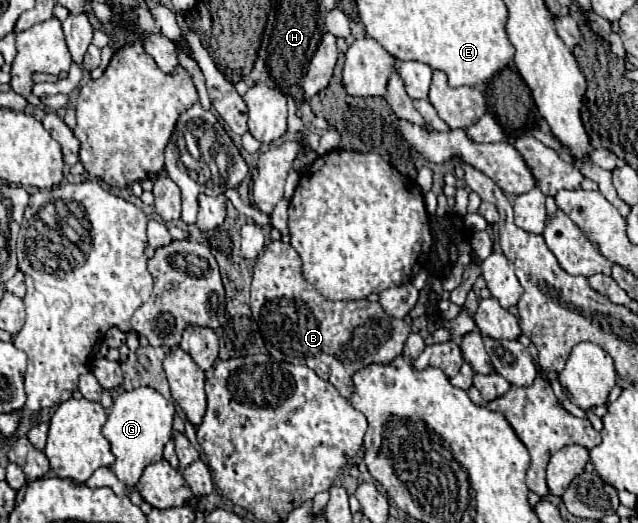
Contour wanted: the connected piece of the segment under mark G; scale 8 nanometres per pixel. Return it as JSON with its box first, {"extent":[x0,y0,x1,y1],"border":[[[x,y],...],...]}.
{"extent":[102,387,174,489],"border":[[[148,387],[124,391],[114,399],[102,431],[104,437],[112,443],[112,453],[116,457],[110,469],[128,489],[136,487],[142,471],[150,463],[162,461],[162,449],[172,437],[172,417],[174,417],[174,403]]]}

